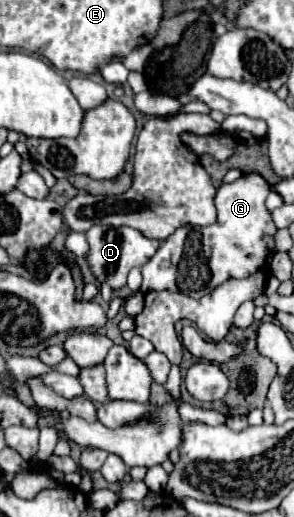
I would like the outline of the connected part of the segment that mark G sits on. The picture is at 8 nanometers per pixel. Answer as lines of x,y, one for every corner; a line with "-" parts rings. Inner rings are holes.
248,173
230,185
222,185
216,191
216,209
218,209
216,221
206,227
198,227
198,225
180,227
166,241
162,241
156,255
142,267
144,281
142,281
140,291
146,293
152,289
154,291
168,289
168,291
184,293
192,299
200,299
206,293
214,291
218,285
222,285
230,277
248,277
254,271
258,271
260,267
268,267
272,261
272,255
274,255
274,233
276,233
276,225
270,217
270,211
264,205
268,193
270,193
270,185
258,173
-
180,261
182,261
182,283
178,283

